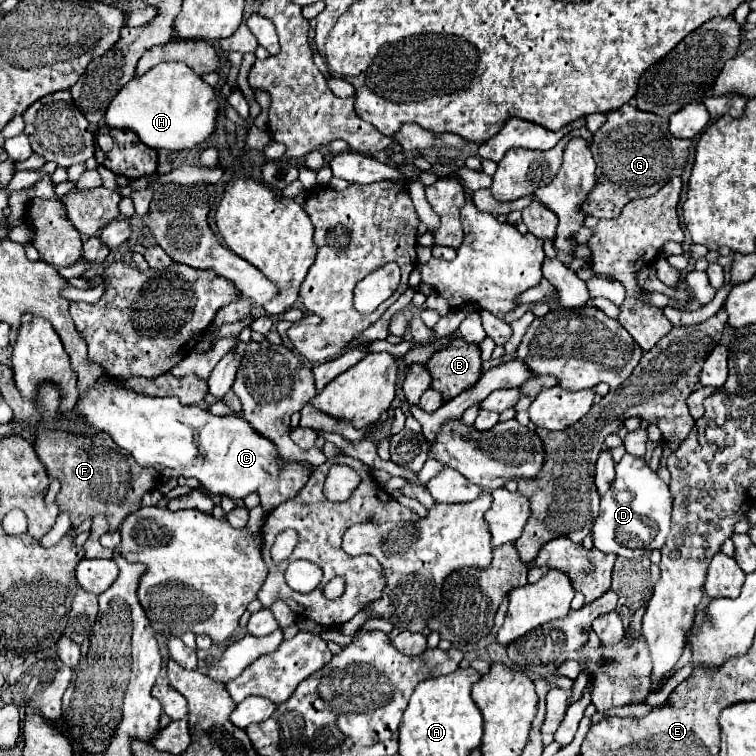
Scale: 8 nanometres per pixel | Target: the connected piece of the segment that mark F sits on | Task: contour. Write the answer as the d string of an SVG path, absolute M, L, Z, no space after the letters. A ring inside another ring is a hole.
M40 429L34 449L40 461L46 465L48 475L62 483L56 503L60 511L70 513L74 527L78 527L84 519L92 519L102 513L110 523L110 531L116 531L122 519L140 509L142 495L152 491L160 481L160 475L154 469L140 467L130 453L114 445L114 441L104 433L94 435L94 439L86 439L56 429ZM62 491L66 491L64 499L60 499Z

